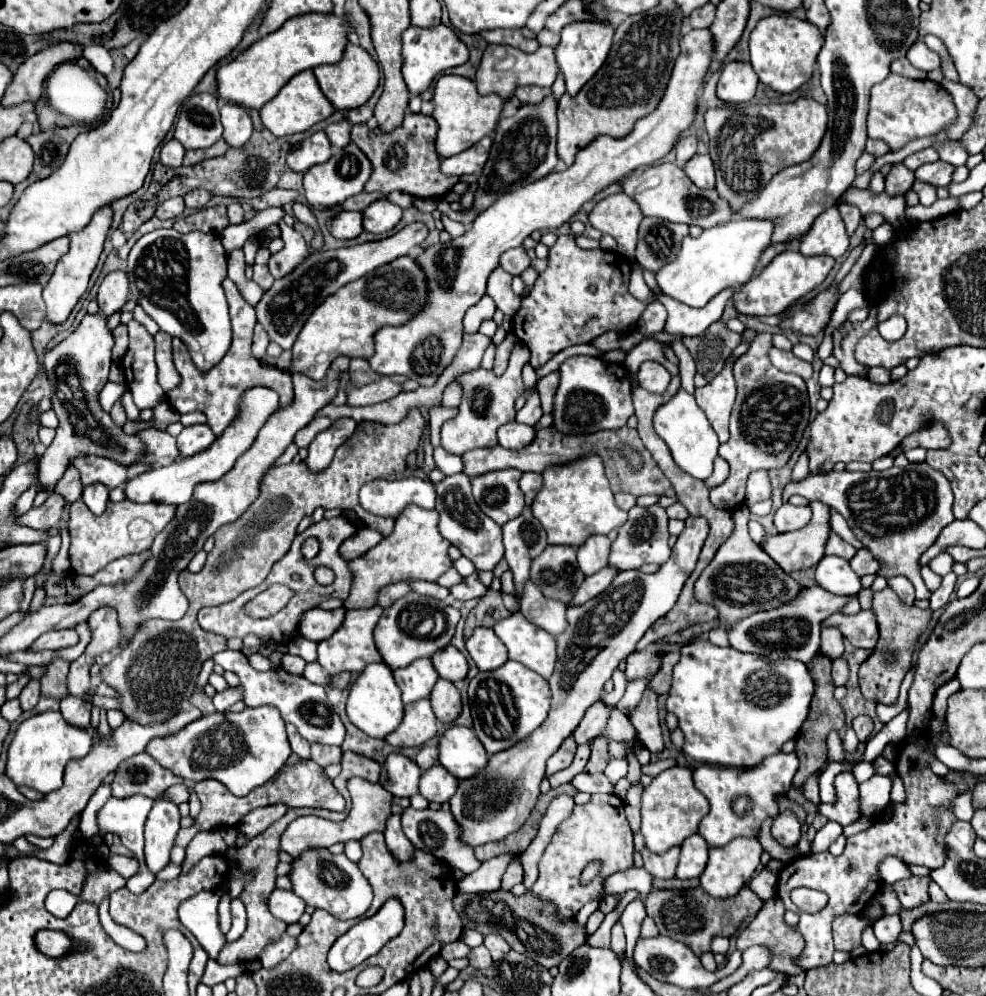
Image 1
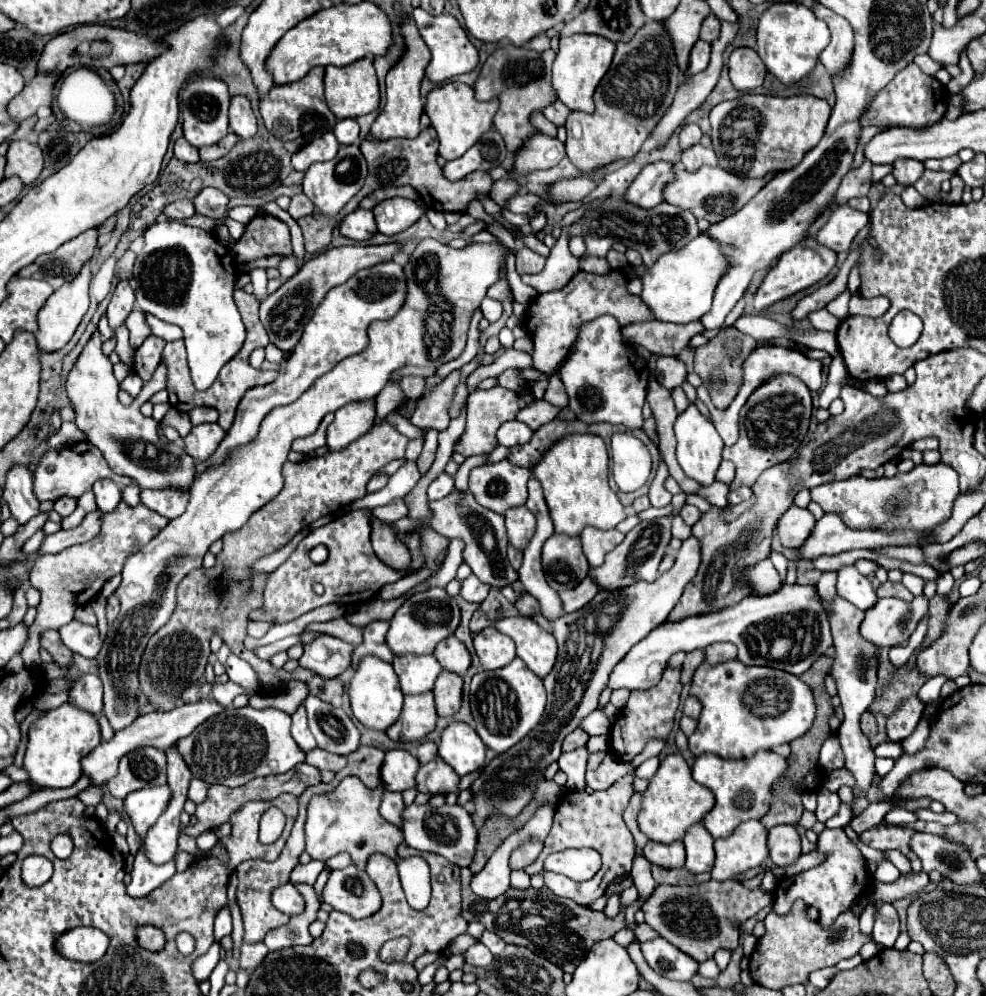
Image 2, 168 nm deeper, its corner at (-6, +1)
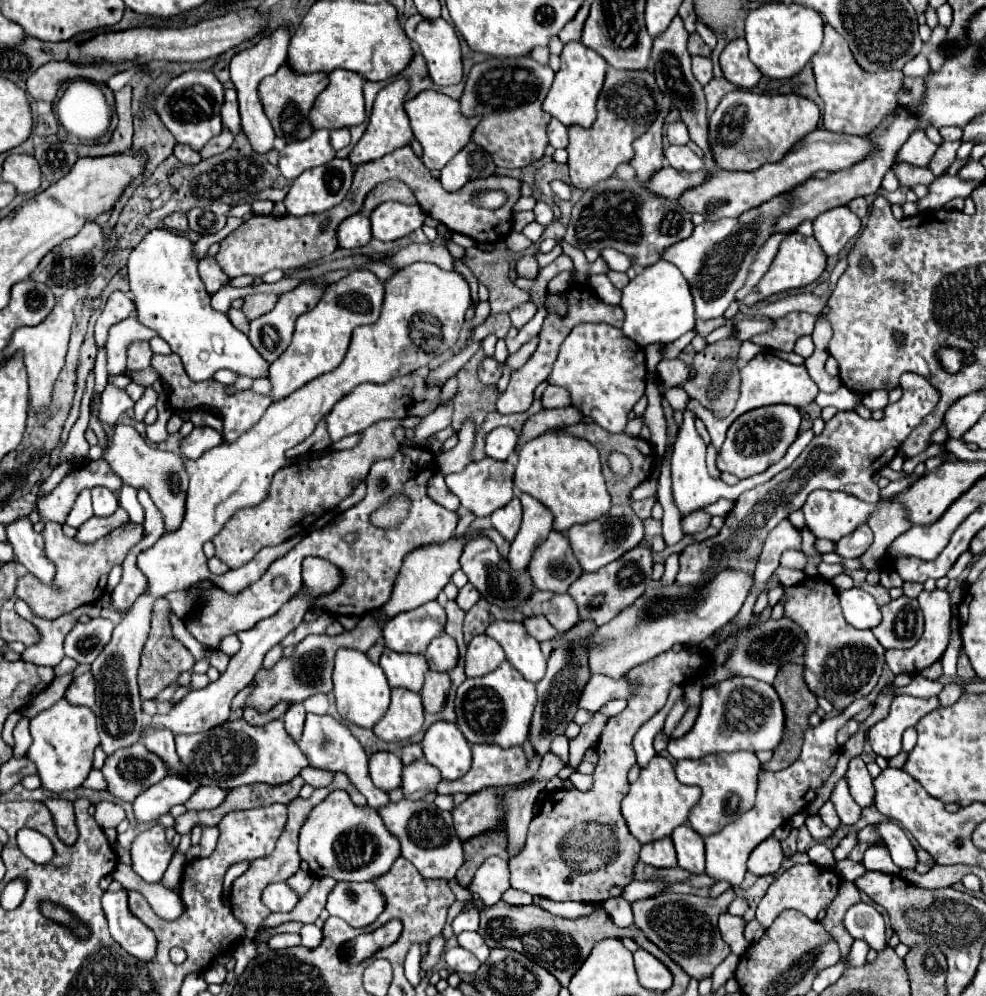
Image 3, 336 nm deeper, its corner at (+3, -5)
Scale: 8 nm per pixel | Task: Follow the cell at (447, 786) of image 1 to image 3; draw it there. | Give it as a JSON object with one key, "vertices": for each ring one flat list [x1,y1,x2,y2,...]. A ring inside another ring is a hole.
{"vertices":[[416,761,416,763,410,763,404,767,400,789,404,791,406,799,418,801,428,793,434,793,440,779,442,779,442,775,434,765,426,763,426,761]]}

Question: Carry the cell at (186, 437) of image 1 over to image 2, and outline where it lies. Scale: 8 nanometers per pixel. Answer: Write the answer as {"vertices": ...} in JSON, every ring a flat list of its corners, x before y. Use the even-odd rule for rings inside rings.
{"vertices":[[217,423,197,425,183,439,185,441,185,451,195,461,205,461,205,459,209,459,215,453,215,449,223,441,223,437,225,437,225,431]]}

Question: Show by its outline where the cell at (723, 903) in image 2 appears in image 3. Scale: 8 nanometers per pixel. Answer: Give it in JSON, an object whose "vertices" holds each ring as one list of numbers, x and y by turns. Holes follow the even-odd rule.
{"vertices":[[734,889,724,891,718,897,698,897,698,895,658,895,650,899,642,899,632,903,634,911,634,925,652,941,656,943,672,961,676,961,690,977,704,979,720,965,730,947,722,941,718,931,718,915,728,909,734,901]]}

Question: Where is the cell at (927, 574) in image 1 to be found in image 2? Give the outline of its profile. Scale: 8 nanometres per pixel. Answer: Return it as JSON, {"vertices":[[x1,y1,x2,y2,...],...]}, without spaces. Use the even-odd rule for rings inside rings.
{"vertices":[[905,573,905,575,903,575,903,585,905,585,913,595,921,595,921,593,923,593,923,585,925,585,925,581,923,581,921,577,917,577,917,575,909,575,909,573]]}

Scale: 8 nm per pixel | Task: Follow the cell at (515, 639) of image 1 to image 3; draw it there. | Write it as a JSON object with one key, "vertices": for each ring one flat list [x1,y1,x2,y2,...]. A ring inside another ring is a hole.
{"vertices":[[494,621,488,625,486,633,502,645,506,659,524,675,526,681,536,683,544,677,546,657,540,651,538,641,528,635,522,623]]}

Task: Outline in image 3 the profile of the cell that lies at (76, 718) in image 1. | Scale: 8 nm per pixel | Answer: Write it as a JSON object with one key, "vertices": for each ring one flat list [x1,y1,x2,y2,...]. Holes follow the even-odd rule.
{"vertices":[[84,673,76,677,70,687,66,689,66,701,70,705,82,705,82,707,94,707,94,679,90,673]]}

